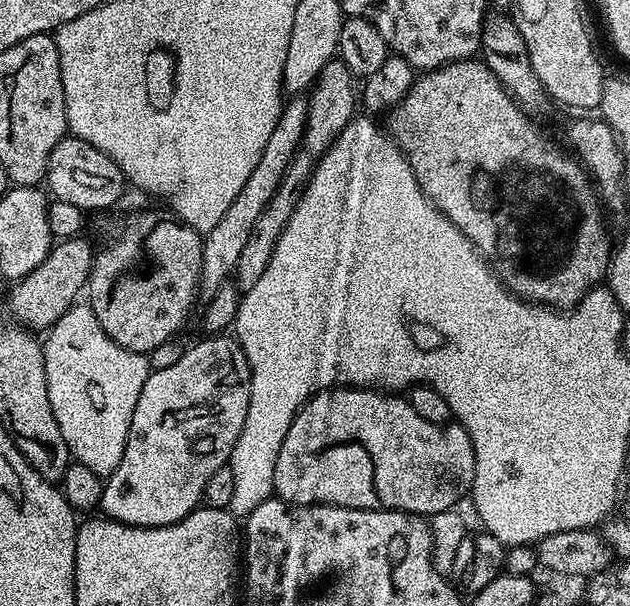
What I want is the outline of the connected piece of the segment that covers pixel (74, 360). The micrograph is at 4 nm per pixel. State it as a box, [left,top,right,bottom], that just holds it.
[42,303,152,479]

